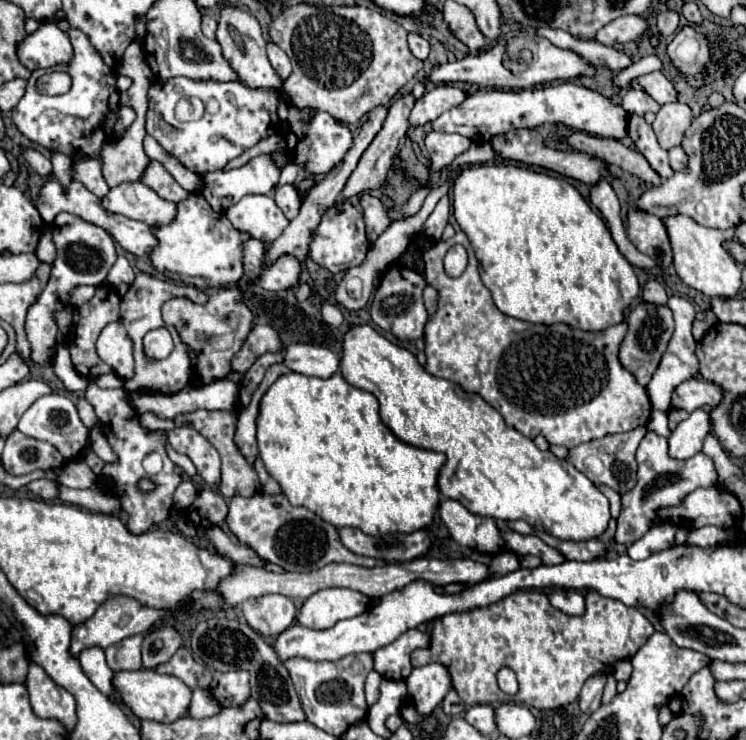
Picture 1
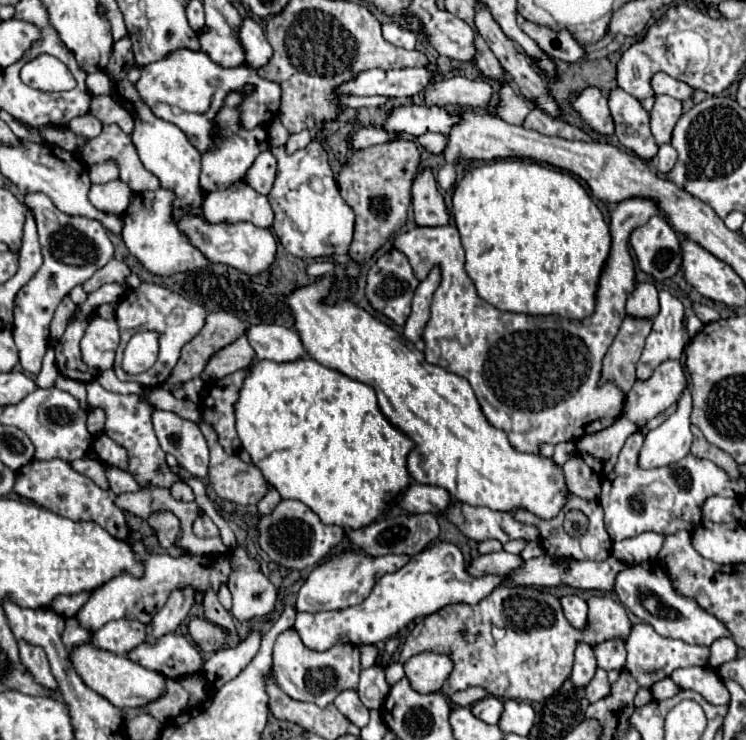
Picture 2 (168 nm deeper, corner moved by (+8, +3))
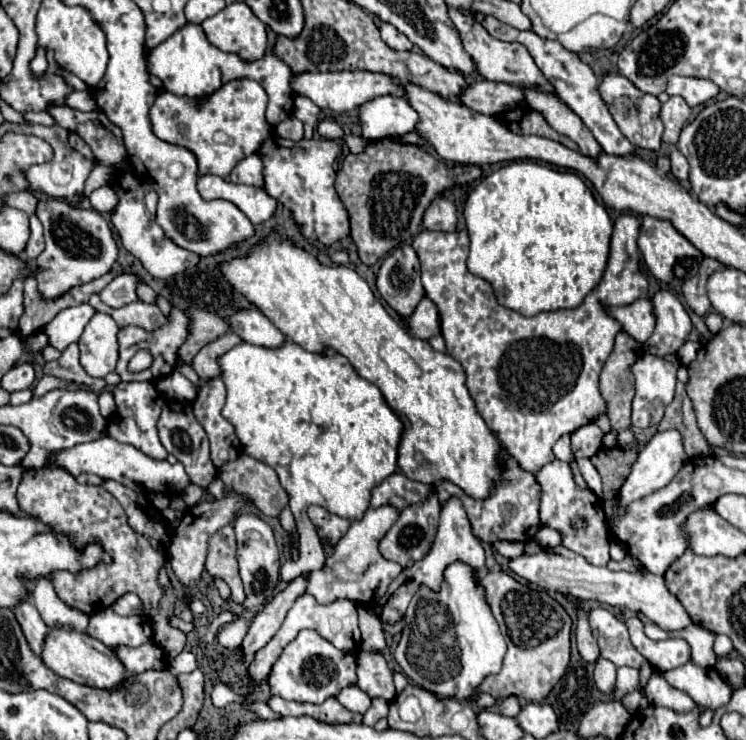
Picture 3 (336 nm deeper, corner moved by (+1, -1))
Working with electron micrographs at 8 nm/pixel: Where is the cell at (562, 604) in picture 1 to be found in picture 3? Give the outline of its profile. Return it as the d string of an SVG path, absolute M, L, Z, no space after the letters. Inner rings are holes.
M592 608L588 612L588 622L592 628L592 634L600 646L600 656L610 660L614 666L630 666L640 668L646 658L634 648L630 642L630 634L624 622L614 618L604 608Z

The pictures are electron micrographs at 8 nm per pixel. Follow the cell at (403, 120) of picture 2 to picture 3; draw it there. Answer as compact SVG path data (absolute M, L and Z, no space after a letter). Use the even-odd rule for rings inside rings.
M382 96L360 106L362 136L368 140L400 138L406 132L414 132L420 116L406 98Z

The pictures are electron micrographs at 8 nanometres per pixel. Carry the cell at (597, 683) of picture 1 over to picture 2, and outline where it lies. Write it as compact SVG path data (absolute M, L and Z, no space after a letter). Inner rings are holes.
M577 642L575 664L573 664L573 672L571 672L573 684L587 686L595 674L595 668L597 668L597 662L595 662L593 648L587 642Z

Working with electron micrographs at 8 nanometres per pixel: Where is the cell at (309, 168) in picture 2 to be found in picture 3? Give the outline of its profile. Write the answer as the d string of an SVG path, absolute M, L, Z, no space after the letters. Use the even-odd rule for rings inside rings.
M270 134L262 150L258 152L266 166L266 186L264 190L276 198L284 208L290 210L292 220L300 228L300 234L314 242L318 240L324 246L332 246L350 236L350 218L334 190L334 160L340 154L340 148L334 140L314 138L314 140L284 140L276 134Z

